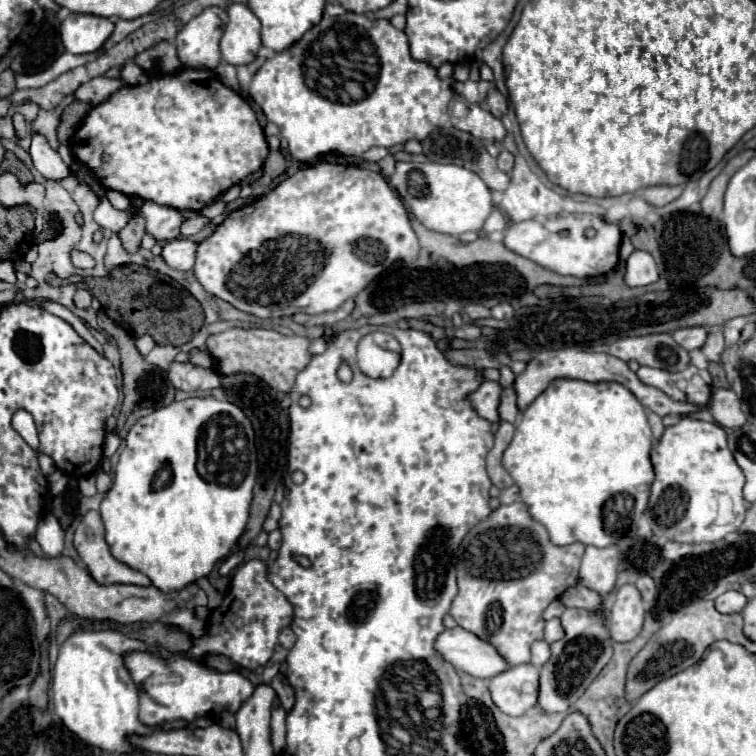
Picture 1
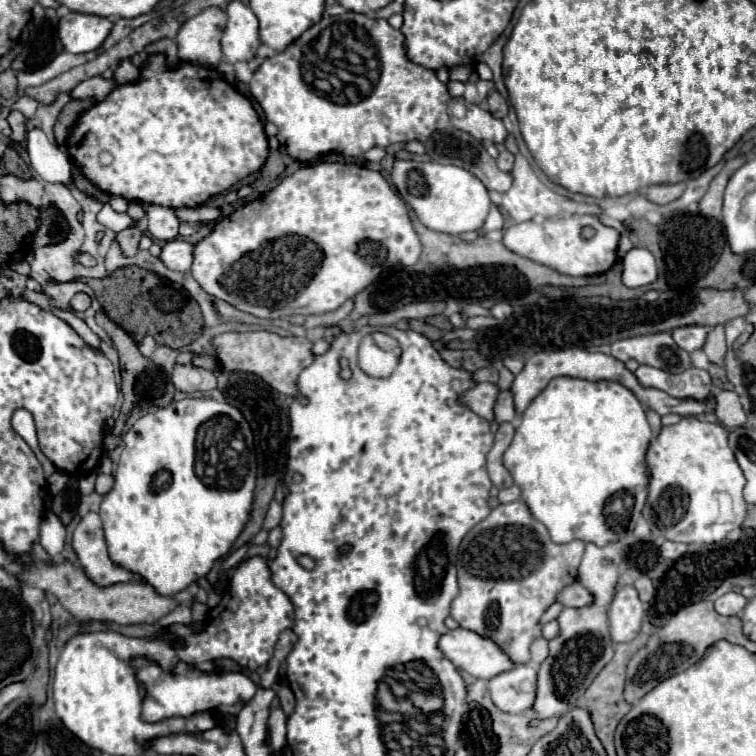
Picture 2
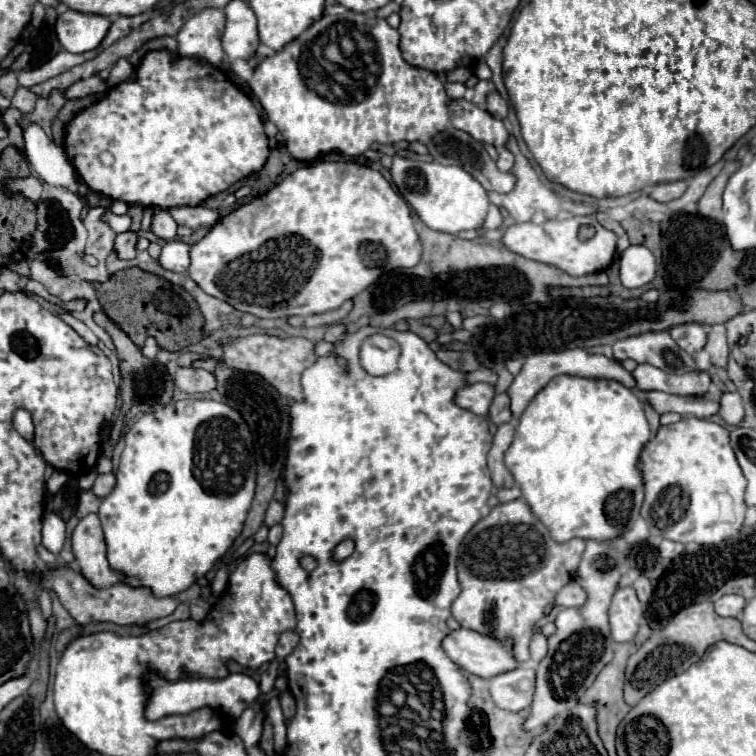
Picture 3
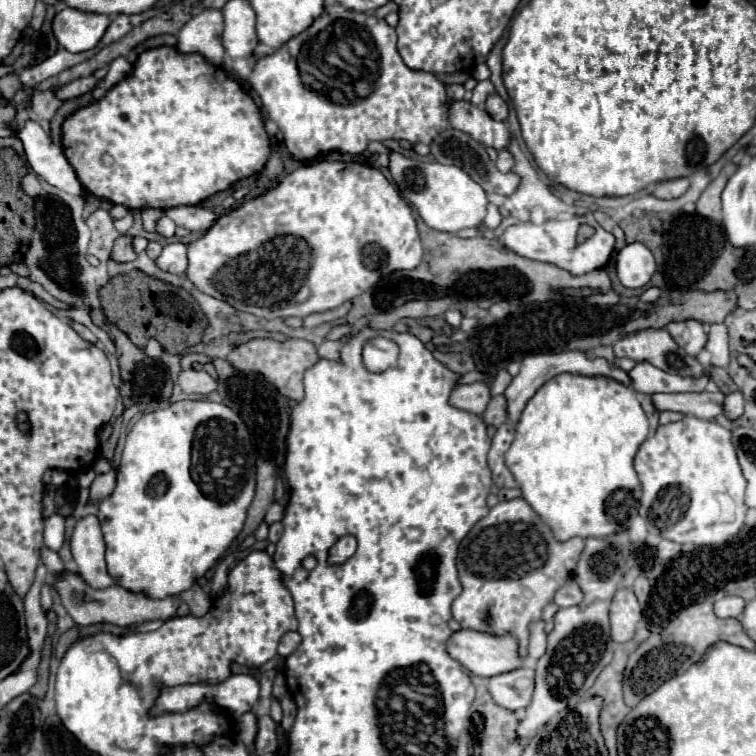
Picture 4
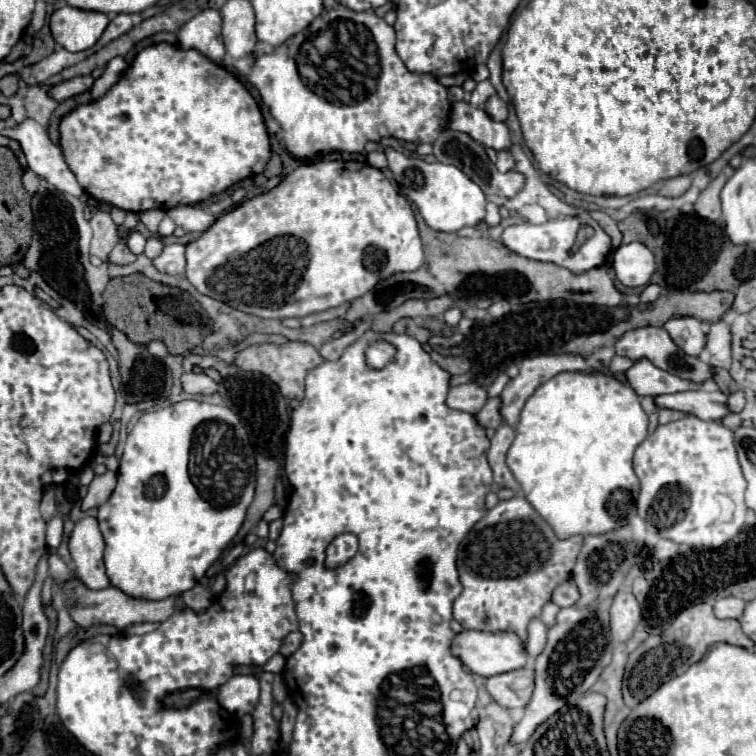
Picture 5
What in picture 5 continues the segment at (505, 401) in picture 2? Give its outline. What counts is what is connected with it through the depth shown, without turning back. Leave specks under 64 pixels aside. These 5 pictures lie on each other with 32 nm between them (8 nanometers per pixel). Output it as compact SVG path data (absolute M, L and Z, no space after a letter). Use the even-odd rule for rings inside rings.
M500 396L490 398L490 400L486 402L486 406L476 414L478 422L480 422L484 428L498 428L498 426L504 422L504 418L502 418L502 414L500 414L500 408L502 408Z

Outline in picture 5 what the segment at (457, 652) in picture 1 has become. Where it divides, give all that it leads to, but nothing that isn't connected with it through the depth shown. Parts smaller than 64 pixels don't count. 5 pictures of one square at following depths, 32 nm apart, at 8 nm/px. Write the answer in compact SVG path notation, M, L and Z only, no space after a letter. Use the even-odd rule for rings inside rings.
M462 630L452 640L452 654L460 658L460 662L478 676L496 676L502 672L512 672L516 668L522 668L528 660L528 654L524 646L520 644L520 638L514 632L478 632L478 630Z

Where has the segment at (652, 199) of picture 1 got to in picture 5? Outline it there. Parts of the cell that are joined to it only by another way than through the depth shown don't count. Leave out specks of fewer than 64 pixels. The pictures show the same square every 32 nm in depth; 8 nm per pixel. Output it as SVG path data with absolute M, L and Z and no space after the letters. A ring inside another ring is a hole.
M680 176L680 178L672 178L666 180L664 186L658 190L660 196L682 196L690 186L690 178L688 176Z

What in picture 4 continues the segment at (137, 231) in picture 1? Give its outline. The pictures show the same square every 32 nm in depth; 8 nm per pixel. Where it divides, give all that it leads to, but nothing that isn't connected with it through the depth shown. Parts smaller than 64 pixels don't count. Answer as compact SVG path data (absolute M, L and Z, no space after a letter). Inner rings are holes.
M128 234L118 236L118 240L114 242L114 248L112 248L112 258L118 262L128 262L128 260L136 258L136 252L132 248L132 236L128 236Z

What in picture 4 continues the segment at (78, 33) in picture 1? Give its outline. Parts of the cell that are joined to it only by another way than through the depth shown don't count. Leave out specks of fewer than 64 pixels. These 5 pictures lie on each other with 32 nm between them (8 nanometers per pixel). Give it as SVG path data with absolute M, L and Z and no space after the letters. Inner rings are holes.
M66 8L60 14L56 14L52 24L58 44L64 46L68 52L92 50L100 42L108 26L108 16L80 12L74 8Z

